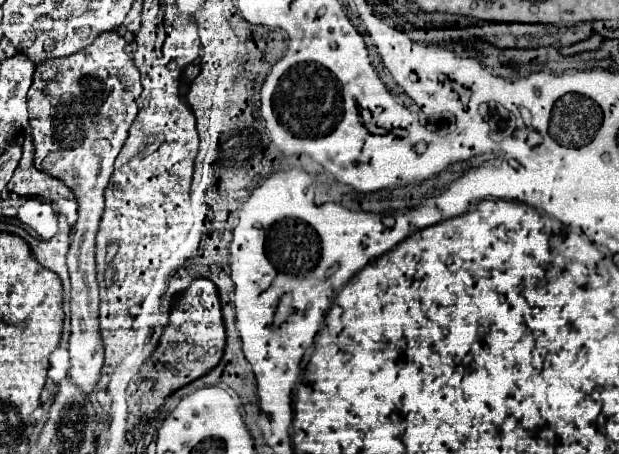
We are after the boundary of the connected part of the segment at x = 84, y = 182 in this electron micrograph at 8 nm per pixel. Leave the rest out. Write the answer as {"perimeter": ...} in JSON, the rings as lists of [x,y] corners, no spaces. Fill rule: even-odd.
{"perimeter":[[[104,32],[88,48],[58,60],[46,60],[34,72],[28,96],[30,128],[34,142],[34,164],[64,180],[78,200],[78,222],[68,252],[72,280],[72,334],[70,334],[70,378],[90,398],[104,366],[104,346],[98,334],[98,282],[94,268],[94,236],[102,216],[104,188],[112,164],[124,146],[128,128],[138,114],[136,100],[142,92],[140,72],[126,52],[126,42],[116,32]]]}

